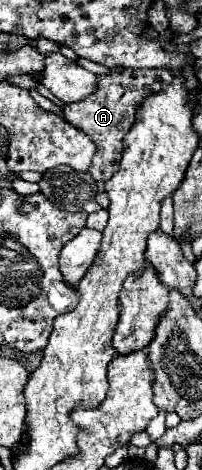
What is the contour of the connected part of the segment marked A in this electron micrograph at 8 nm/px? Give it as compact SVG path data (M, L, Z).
M113 67L109 69L107 75L99 75L95 93L91 93L89 97L73 105L61 107L65 121L69 121L73 127L87 133L97 147L97 153L93 155L93 165L91 165L91 177L95 181L107 181L119 169L121 153L125 151L123 139L137 119L137 105L141 105L141 101L147 95L161 91L161 87L165 87L169 81L173 81L173 73L169 69Z

